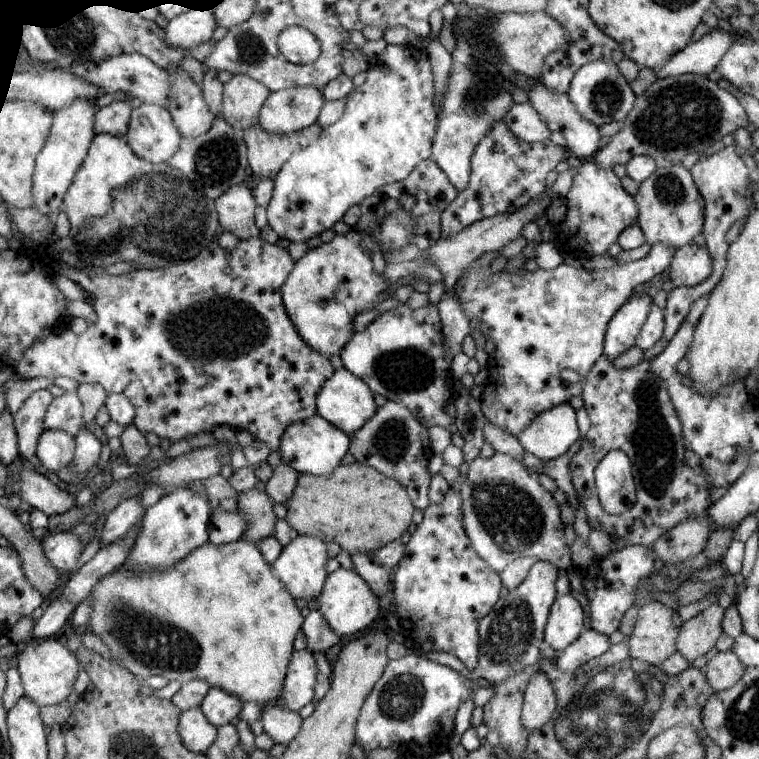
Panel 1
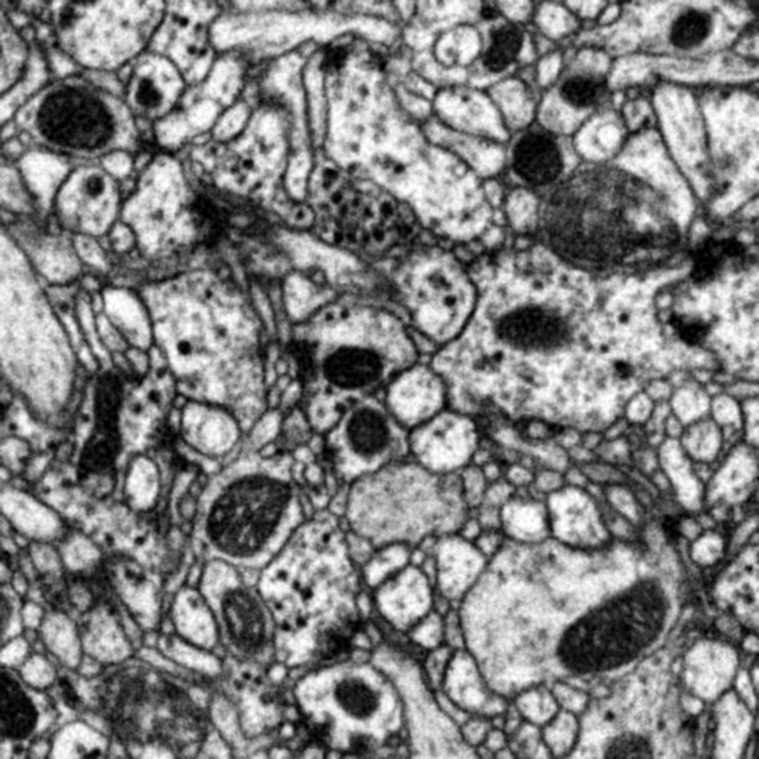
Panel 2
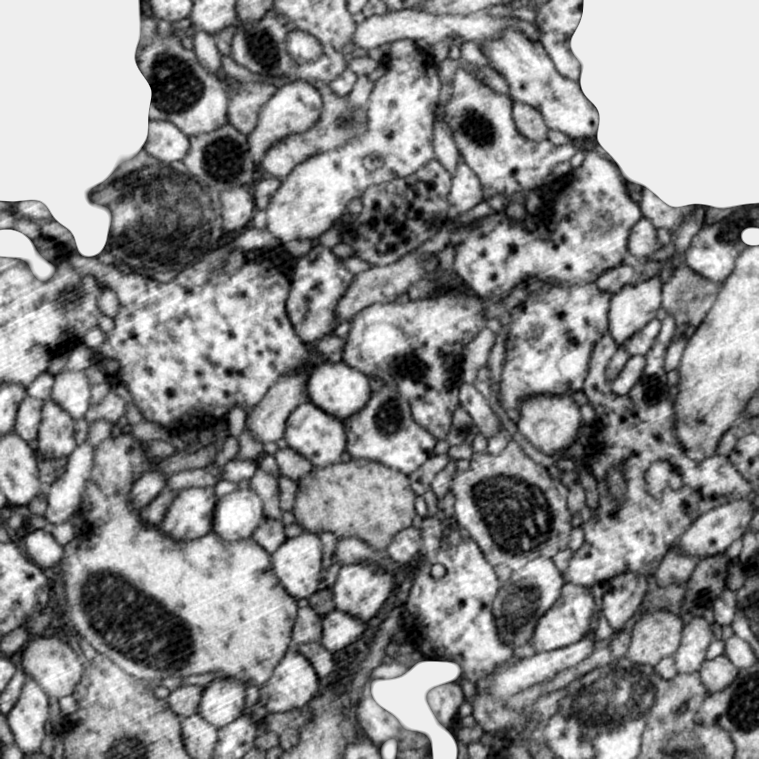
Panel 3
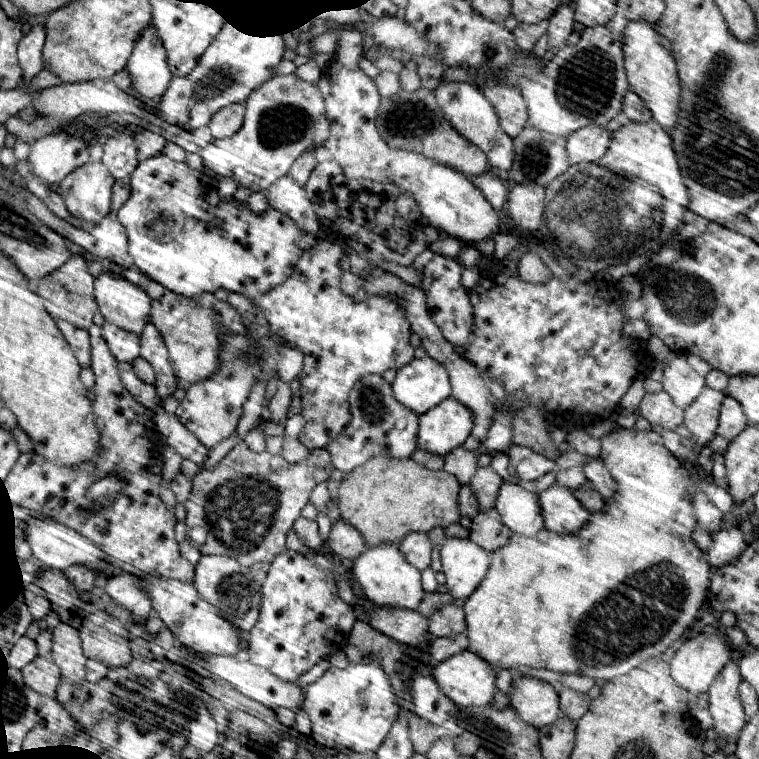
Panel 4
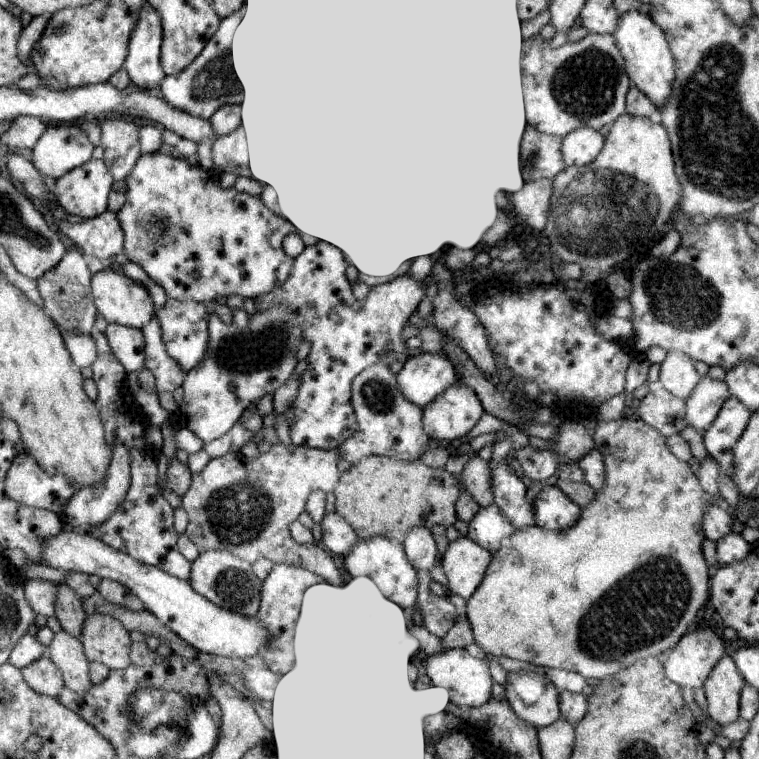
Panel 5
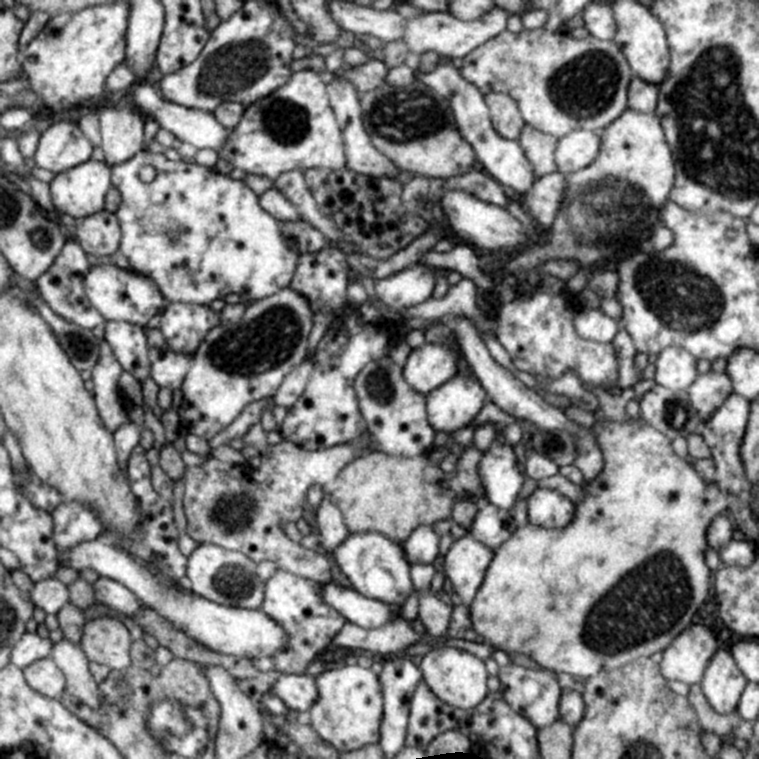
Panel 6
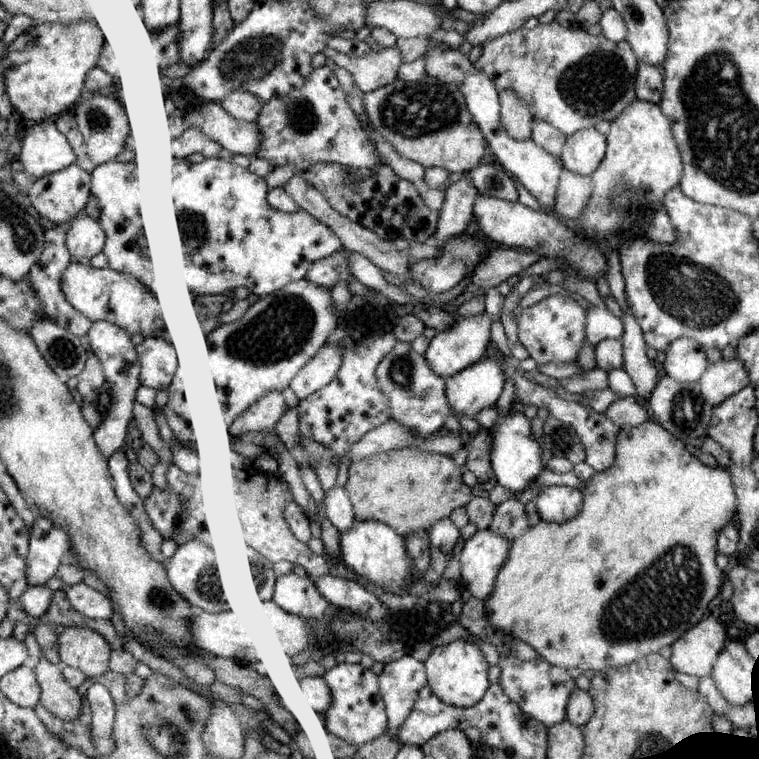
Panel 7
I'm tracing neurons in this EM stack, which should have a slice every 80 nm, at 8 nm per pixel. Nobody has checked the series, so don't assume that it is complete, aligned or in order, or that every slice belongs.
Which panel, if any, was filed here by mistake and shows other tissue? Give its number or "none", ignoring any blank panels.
none

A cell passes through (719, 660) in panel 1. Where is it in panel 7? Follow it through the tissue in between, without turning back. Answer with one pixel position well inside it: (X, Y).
(22, 686)

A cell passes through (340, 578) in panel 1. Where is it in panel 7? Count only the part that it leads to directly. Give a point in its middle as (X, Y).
(373, 549)

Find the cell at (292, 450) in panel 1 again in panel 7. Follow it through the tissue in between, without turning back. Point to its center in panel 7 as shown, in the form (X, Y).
(480, 387)

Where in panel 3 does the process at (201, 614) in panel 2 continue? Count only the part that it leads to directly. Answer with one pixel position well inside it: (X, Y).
(566, 622)

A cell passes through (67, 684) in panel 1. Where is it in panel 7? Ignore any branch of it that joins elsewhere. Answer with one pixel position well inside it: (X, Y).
(694, 654)

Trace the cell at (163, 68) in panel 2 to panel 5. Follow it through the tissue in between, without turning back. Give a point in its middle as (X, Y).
(144, 65)

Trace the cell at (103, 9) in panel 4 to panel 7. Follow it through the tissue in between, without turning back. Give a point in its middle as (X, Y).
(45, 69)

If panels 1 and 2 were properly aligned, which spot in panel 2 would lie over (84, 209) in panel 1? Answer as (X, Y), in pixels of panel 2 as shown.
(674, 209)

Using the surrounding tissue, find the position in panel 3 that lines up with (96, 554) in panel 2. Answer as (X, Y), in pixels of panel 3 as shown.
(662, 554)

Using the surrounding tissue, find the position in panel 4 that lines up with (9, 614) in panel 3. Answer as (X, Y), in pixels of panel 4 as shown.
(749, 614)

